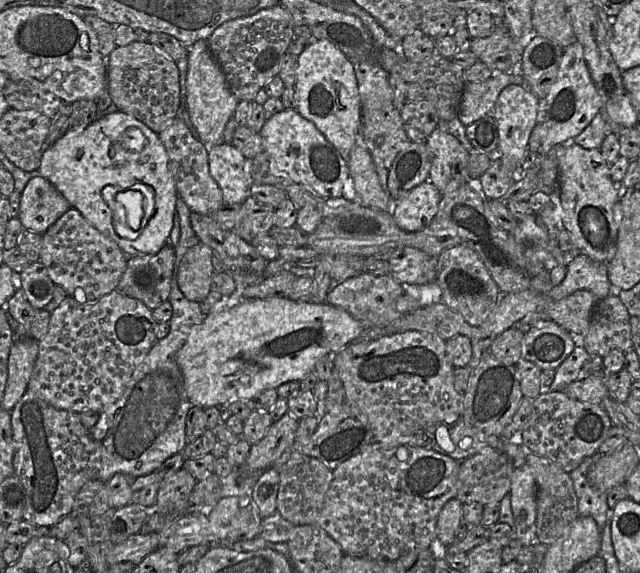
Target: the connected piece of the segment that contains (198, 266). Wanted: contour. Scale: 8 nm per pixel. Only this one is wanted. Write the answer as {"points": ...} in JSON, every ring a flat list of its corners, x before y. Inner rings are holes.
{"points":[[199,242,188,249,180,261,177,281,183,295,191,301,201,303,211,292,214,274,213,250]]}

